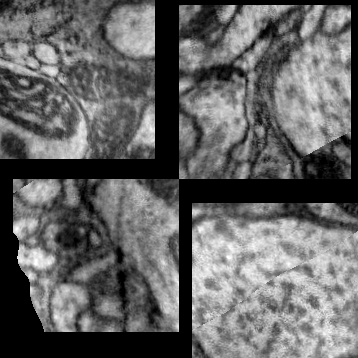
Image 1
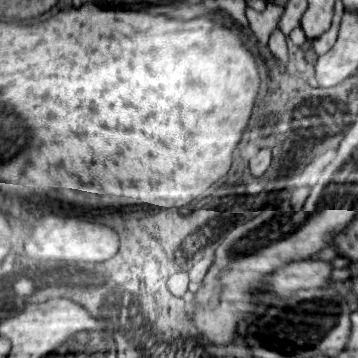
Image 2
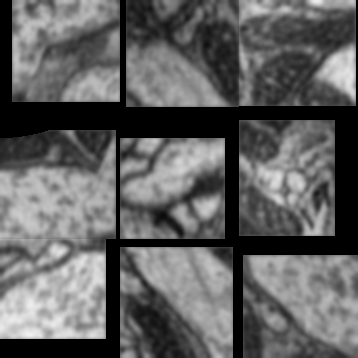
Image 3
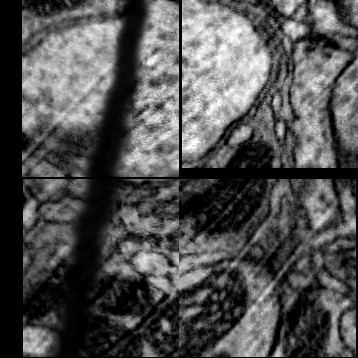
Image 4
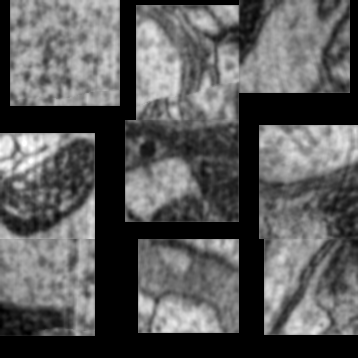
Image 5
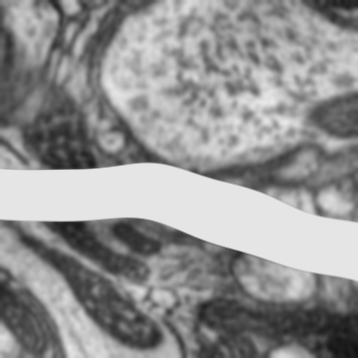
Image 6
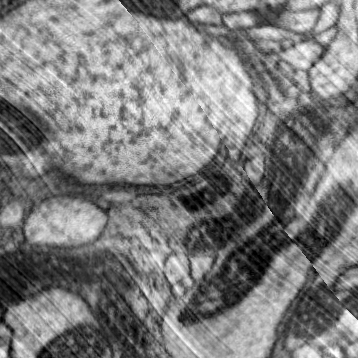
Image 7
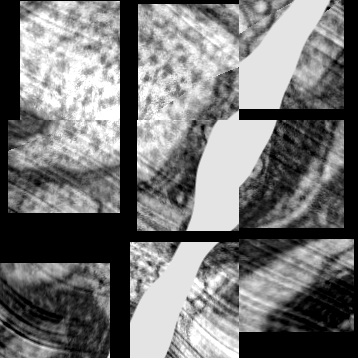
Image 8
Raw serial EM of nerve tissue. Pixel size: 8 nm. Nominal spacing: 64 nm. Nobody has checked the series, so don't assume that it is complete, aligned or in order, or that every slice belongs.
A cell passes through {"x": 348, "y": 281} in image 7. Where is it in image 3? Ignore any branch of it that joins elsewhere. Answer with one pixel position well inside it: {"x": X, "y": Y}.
{"x": 128, "y": 282}

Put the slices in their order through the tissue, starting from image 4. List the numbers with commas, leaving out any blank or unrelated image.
4, 1, 5, 3, 6, 7, 8, 2

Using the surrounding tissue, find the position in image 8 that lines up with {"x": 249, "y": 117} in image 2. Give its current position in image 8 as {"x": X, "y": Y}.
{"x": 200, "y": 102}

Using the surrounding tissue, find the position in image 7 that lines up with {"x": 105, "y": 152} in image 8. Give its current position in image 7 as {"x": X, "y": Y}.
{"x": 122, "y": 173}

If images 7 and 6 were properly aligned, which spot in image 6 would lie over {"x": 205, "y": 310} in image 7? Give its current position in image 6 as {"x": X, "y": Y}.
{"x": 122, "y": 324}

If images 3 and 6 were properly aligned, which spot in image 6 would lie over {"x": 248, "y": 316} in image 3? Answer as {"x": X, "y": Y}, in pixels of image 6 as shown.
{"x": 76, "y": 139}

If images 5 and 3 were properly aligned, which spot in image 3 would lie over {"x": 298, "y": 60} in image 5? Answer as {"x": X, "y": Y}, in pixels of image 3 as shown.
{"x": 166, "y": 269}

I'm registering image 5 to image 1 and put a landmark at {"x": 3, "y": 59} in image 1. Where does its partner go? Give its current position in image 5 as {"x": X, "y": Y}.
{"x": 42, "y": 151}

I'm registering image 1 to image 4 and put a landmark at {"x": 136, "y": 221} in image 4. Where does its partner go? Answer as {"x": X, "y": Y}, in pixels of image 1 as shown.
{"x": 49, "y": 12}

